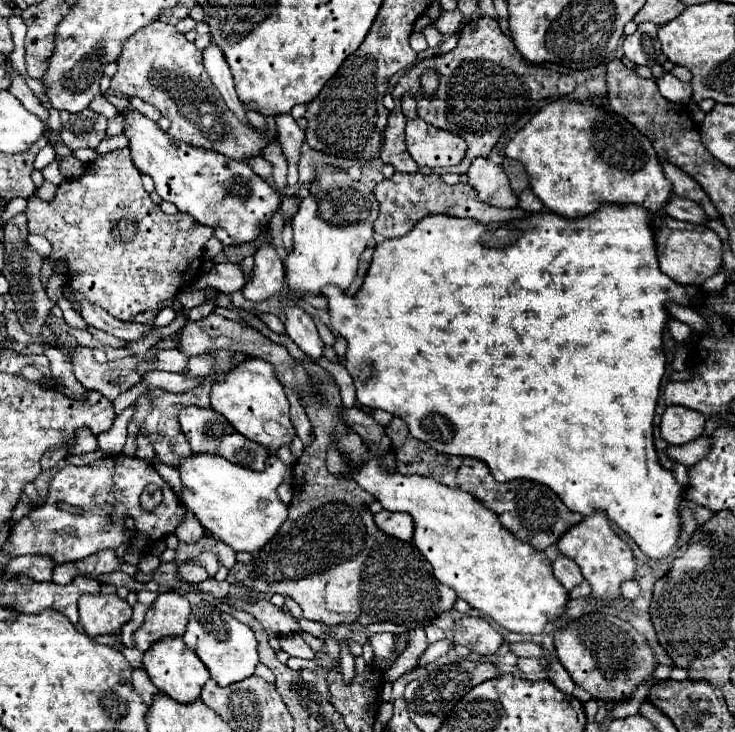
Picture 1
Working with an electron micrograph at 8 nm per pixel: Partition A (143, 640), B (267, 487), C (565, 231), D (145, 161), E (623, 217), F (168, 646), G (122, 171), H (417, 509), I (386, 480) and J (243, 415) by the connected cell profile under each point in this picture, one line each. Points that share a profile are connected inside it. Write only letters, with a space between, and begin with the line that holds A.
A
B
C E
D
F
G
H I
J

